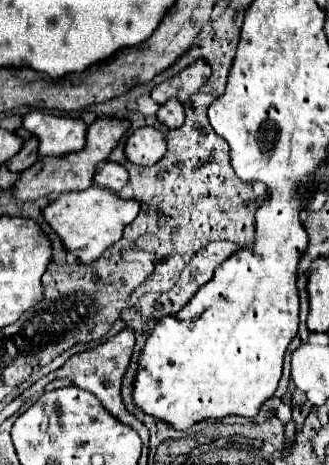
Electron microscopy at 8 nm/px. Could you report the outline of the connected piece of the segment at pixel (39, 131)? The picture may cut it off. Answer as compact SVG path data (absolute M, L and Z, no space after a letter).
M34 110L24 116L22 126L38 138L40 156L64 156L84 148L86 124L82 120Z

